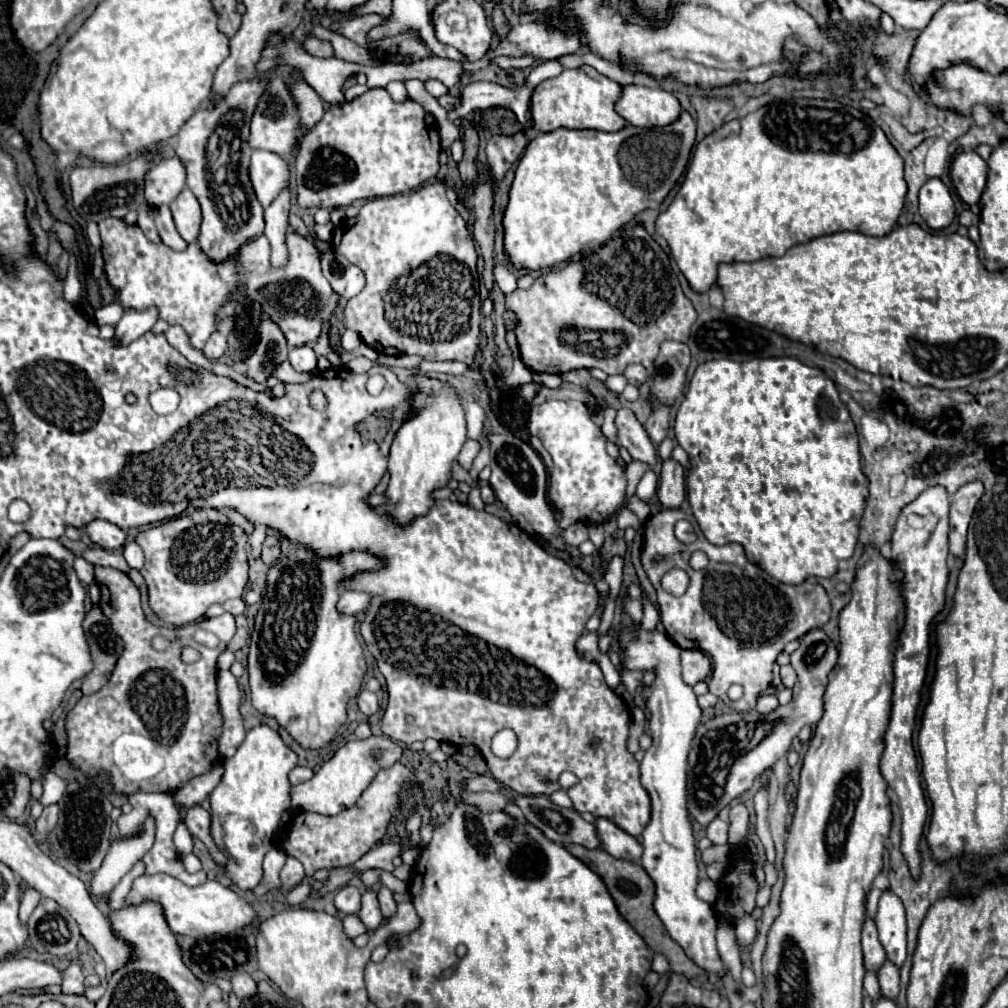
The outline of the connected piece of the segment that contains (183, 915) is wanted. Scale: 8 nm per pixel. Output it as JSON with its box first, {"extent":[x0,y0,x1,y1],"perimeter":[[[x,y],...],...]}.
{"extent":[127,873,259,937],"perimeter":[[[167,873],[141,875],[135,879],[133,889],[127,895],[127,905],[143,901],[159,901],[165,909],[169,927],[177,935],[211,937],[215,933],[233,933],[253,923],[259,923],[259,913],[243,897],[239,897],[233,889],[221,885],[219,881],[207,881],[199,887],[187,887],[185,883]]]}

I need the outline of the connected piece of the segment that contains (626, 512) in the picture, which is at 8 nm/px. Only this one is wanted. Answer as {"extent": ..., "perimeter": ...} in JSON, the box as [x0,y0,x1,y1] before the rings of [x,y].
{"extent":[617,509,641,529],"perimeter":[[[623,509],[623,511],[619,513],[617,525],[619,525],[619,529],[627,529],[627,527],[639,529],[639,527],[641,527],[641,521],[637,519],[637,515],[635,515],[631,509]]]}

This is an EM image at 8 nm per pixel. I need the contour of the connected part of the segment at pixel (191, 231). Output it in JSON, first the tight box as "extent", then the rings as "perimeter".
{"extent":[171,189,201,243],"perimeter":[[[183,189],[179,197],[171,203],[171,213],[177,225],[179,235],[191,243],[197,241],[199,235],[199,225],[201,225],[201,207],[197,197],[191,193],[191,189]]]}

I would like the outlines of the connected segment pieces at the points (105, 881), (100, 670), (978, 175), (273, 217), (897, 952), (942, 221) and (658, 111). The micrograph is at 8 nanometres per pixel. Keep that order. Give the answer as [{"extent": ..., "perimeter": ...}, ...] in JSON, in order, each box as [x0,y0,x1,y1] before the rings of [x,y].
[{"extent":[91,819,155,897],"perimeter":[[[147,819],[141,835],[113,841],[107,857],[103,859],[103,865],[91,877],[91,895],[107,897],[121,881],[121,877],[131,871],[131,867],[147,853],[147,849],[151,849],[153,839],[155,823],[153,819]]]},{"extent":[83,607,119,695],"perimeter":[[[93,607],[85,621],[83,621],[83,631],[87,633],[87,643],[93,659],[93,669],[83,677],[83,695],[97,693],[111,677],[113,667],[117,663],[117,643],[119,637],[111,629],[107,617],[101,613],[99,607]]]},{"extent":[951,151,987,205],"perimeter":[[[975,151],[957,153],[951,165],[951,181],[959,197],[965,203],[975,205],[987,183],[987,163]]]},{"extent":[265,191,289,265],"perimeter":[[[283,191],[267,209],[265,209],[265,237],[271,243],[271,265],[287,265],[287,247],[285,235],[289,229],[289,191]]]},{"extent":[875,891,907,967],"perimeter":[[[885,891],[879,899],[879,911],[875,915],[875,925],[879,931],[879,941],[887,951],[887,959],[901,967],[907,957],[907,925],[905,909],[897,895]]]},{"extent":[919,179,955,231],"perimeter":[[[929,179],[919,191],[919,213],[935,231],[945,229],[955,219],[953,197],[941,179]]]},{"extent":[615,85,681,127],"perimeter":[[[625,85],[615,111],[635,127],[663,127],[675,121],[681,113],[679,101],[665,89],[645,85]]]}]

